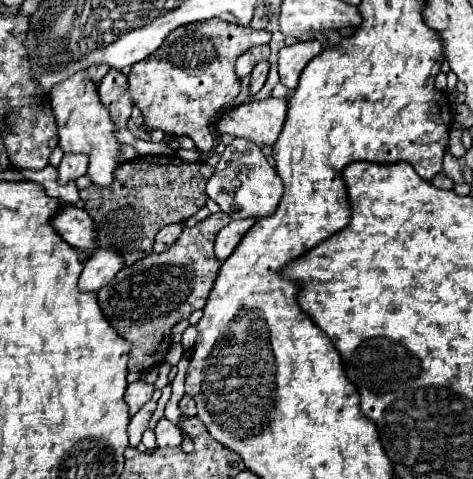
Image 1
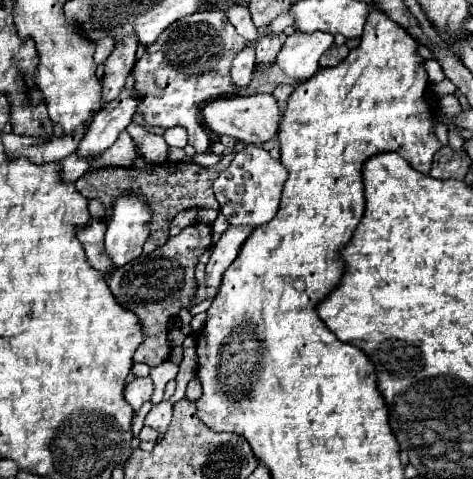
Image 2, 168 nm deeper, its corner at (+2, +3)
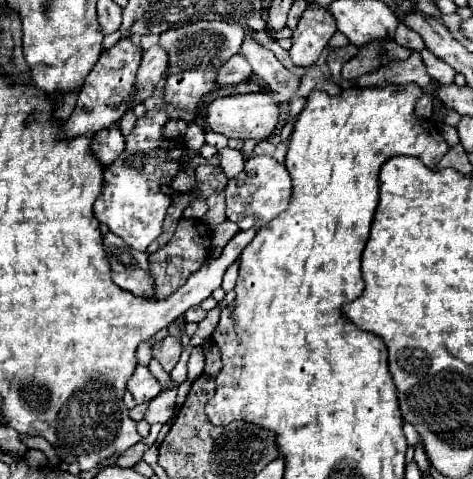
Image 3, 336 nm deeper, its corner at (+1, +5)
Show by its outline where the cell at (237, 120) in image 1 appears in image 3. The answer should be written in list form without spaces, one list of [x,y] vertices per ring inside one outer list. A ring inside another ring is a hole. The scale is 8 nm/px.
[[[249,93],[249,95],[229,95],[219,97],[207,107],[207,123],[215,133],[223,133],[225,137],[239,139],[257,139],[263,141],[273,135],[279,121],[279,107],[267,93]]]

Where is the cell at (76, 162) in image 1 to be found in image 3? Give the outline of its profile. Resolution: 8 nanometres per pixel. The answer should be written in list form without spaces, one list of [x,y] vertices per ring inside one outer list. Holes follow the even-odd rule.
[[[153,45],[143,53],[143,61],[137,73],[137,95],[131,107],[135,107],[137,103],[143,103],[153,93],[165,69],[167,69],[167,51],[161,45]]]

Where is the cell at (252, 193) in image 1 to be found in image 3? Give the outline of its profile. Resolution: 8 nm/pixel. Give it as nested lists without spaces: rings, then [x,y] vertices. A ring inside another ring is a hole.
[[[257,155],[257,157],[251,157],[245,163],[245,169],[227,183],[225,195],[227,195],[229,221],[237,223],[239,229],[265,227],[271,219],[275,219],[279,213],[283,213],[289,207],[291,177],[283,163],[277,163],[269,155]]]

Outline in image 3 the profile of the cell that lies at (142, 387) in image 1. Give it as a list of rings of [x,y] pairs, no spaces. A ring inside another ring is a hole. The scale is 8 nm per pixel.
[[[137,365],[135,373],[127,381],[127,389],[131,391],[131,395],[135,397],[137,403],[151,401],[153,397],[157,397],[163,391],[159,381],[151,375],[151,371],[145,365]]]

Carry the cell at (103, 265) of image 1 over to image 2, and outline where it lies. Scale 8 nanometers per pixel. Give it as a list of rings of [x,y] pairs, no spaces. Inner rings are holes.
[[[126,193],[114,203],[114,215],[108,221],[104,249],[108,259],[120,267],[136,259],[142,253],[142,245],[148,237],[150,207],[142,195]]]

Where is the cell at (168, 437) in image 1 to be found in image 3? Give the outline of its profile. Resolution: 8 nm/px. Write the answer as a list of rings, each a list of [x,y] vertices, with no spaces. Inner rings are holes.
[[[169,389],[159,393],[155,399],[151,399],[145,411],[145,421],[167,423],[175,415],[175,397],[177,397],[177,389]]]

